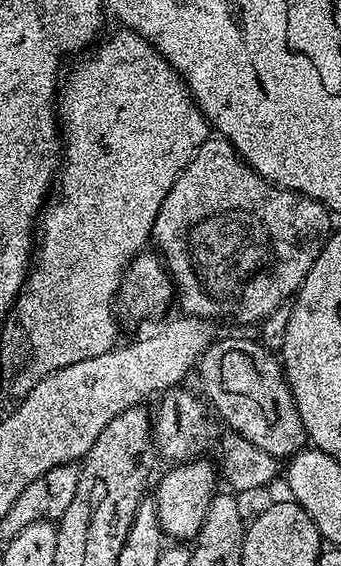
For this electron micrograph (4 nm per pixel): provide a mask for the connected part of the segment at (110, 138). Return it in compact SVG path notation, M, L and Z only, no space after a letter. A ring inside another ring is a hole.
M127 27L121 28L120 31L121 33L114 34L109 41L101 40L91 50L91 53L93 52L92 57L78 62L76 70L72 73L72 78L68 81L68 93L72 96L72 102L68 105L68 129L66 125L66 168L62 173L62 181L64 177L64 194L61 195L60 202L52 210L50 210L51 208L47 210L47 213L49 212L48 218L46 218L46 213L42 221L42 236L64 237L64 233L68 233L68 229L72 229L72 233L84 233L84 237L88 237L88 241L96 241L96 245L100 245L100 249L116 249L116 253L120 253L120 257L135 258L145 252L147 245L144 244L147 241L149 244L156 217L160 213L160 208L168 192L180 178L180 172L192 162L194 155L202 147L202 143L208 140L210 122L201 112L200 106L194 100L184 78L173 69L172 62L168 61L160 50L140 33Z

